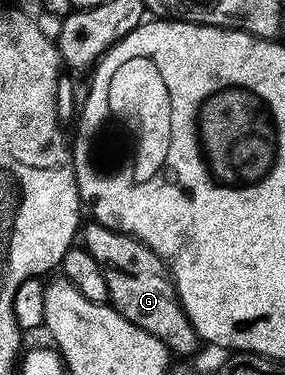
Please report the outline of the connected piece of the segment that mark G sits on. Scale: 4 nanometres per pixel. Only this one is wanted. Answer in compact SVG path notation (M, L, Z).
M93 221L81 228L80 239L86 251L96 257L96 265L100 265L104 281L108 281L110 306L115 307L125 319L132 321L132 325L140 325L144 333L160 337L160 341L164 341L166 348L175 356L190 357L186 355L197 353L200 340L196 329L182 308L166 262L151 247L125 231L113 231L111 227Z

